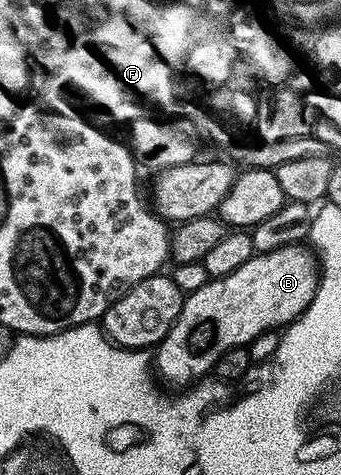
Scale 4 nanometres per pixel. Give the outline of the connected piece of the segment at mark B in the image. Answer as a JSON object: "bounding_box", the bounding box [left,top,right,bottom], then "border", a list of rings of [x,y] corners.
{"bounding_box":[154,243,320,389],"border":[[[299,243],[269,252],[257,252],[246,262],[242,262],[242,266],[234,270],[234,274],[209,278],[202,290],[194,290],[194,294],[185,296],[182,314],[178,314],[174,326],[170,326],[166,338],[155,349],[156,356],[154,352],[154,368],[159,379],[165,385],[173,384],[176,387],[173,389],[187,389],[201,378],[207,377],[226,350],[243,348],[254,342],[258,334],[275,332],[294,323],[310,306],[316,288],[320,285],[317,257],[304,247],[303,243]]]}

